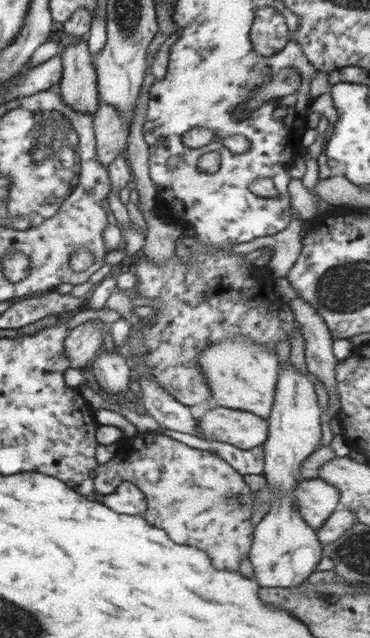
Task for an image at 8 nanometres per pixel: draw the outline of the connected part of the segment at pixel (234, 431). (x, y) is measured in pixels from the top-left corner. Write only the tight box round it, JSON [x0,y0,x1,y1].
[198,407,268,450]

